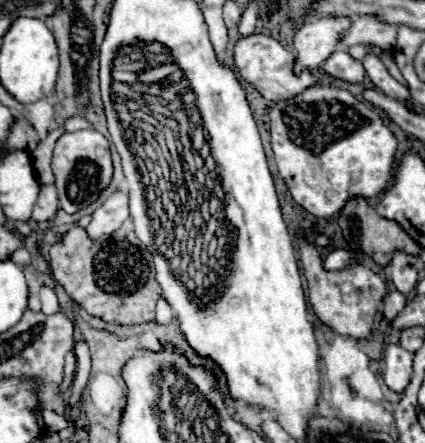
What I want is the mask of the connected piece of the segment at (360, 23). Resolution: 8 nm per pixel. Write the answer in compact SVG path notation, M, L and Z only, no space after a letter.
M359 16L353 18L351 26L341 34L341 46L355 44L377 44L383 50L391 50L395 46L397 30L393 24L381 22L375 16Z

